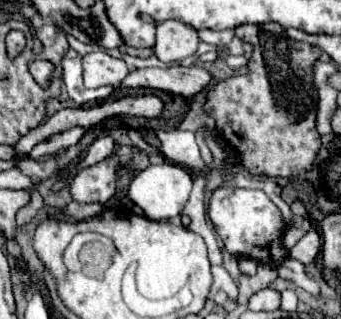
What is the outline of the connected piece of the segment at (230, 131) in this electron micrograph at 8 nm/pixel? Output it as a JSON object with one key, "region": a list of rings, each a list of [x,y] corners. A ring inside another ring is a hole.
{"region":[[[277,23],[237,27],[235,37],[253,45],[249,59],[249,73],[231,77],[213,85],[209,95],[209,113],[215,117],[217,131],[237,149],[243,167],[253,175],[267,177],[293,177],[315,167],[315,157],[321,149],[321,135],[315,129],[319,95],[313,87],[313,63],[323,53],[319,47],[309,43],[297,43],[287,37],[285,29]]]}

